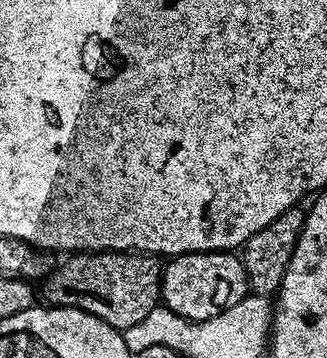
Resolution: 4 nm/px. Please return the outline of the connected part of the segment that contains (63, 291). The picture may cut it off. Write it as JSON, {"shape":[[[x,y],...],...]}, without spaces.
{"shape":[[[95,250],[92,252],[73,252],[66,262],[58,261],[44,279],[39,294],[53,308],[66,310],[82,310],[99,320],[103,320],[111,328],[125,331],[134,327],[139,321],[146,319],[147,314],[161,302],[161,275],[163,266],[154,255],[130,252],[128,250]]]}

